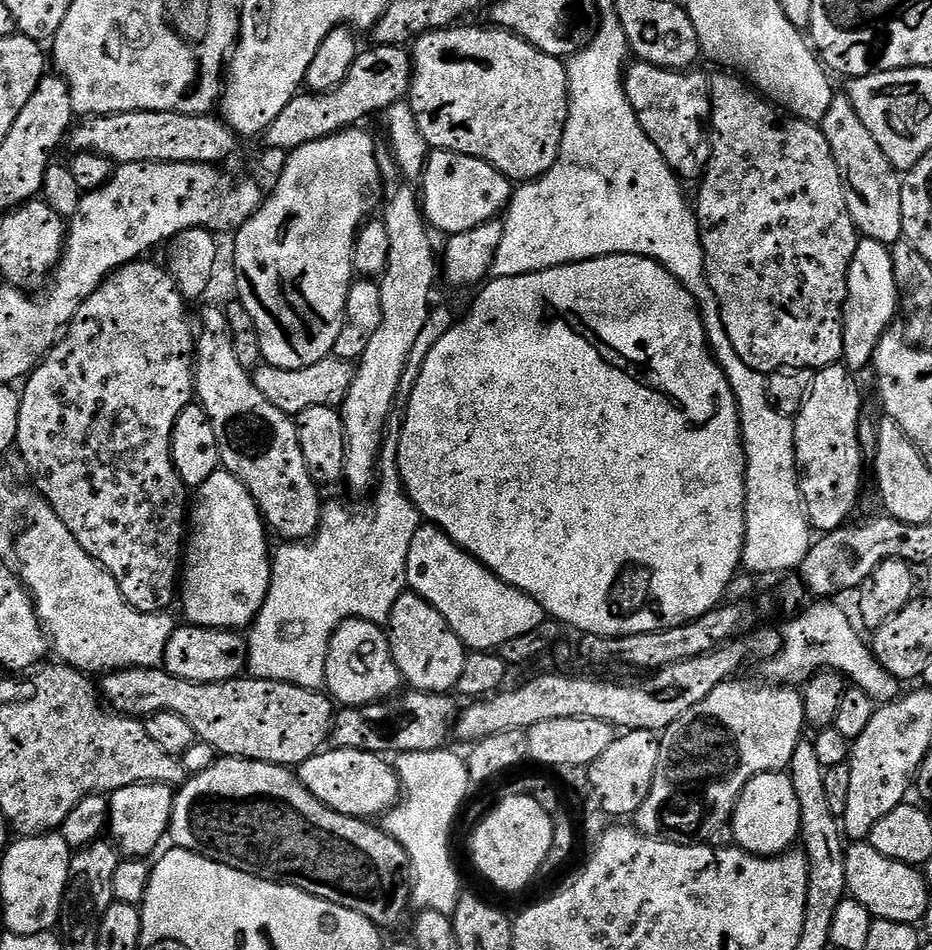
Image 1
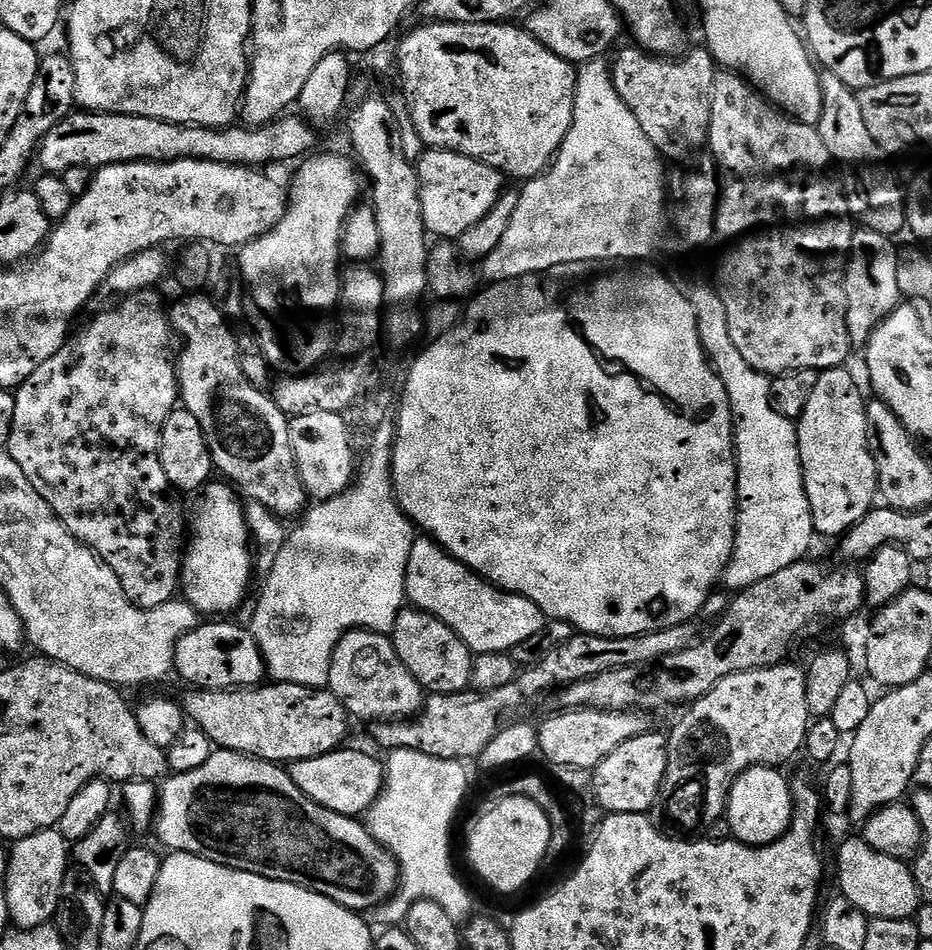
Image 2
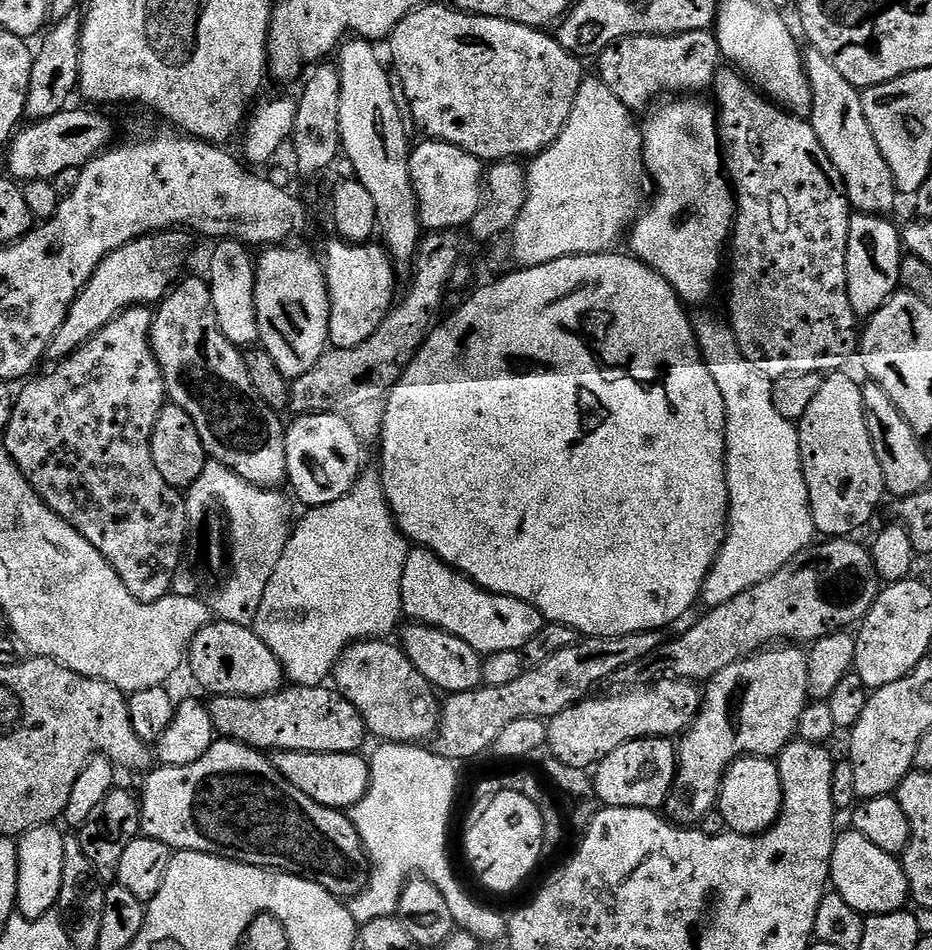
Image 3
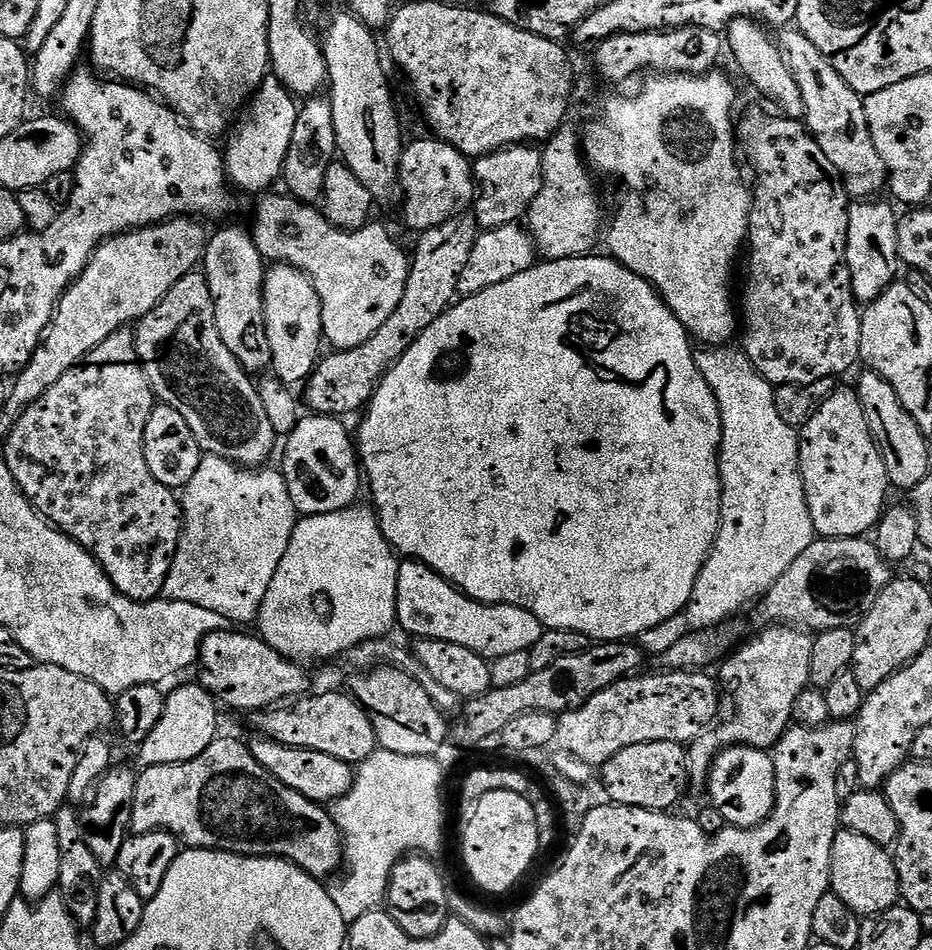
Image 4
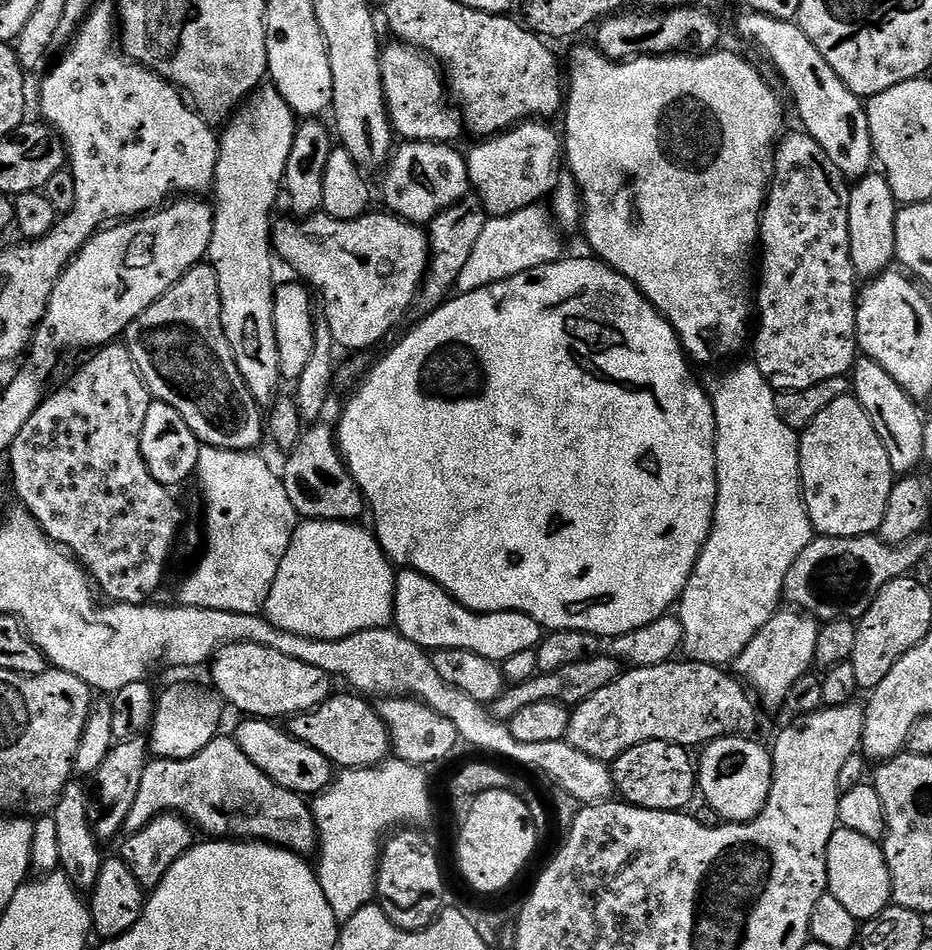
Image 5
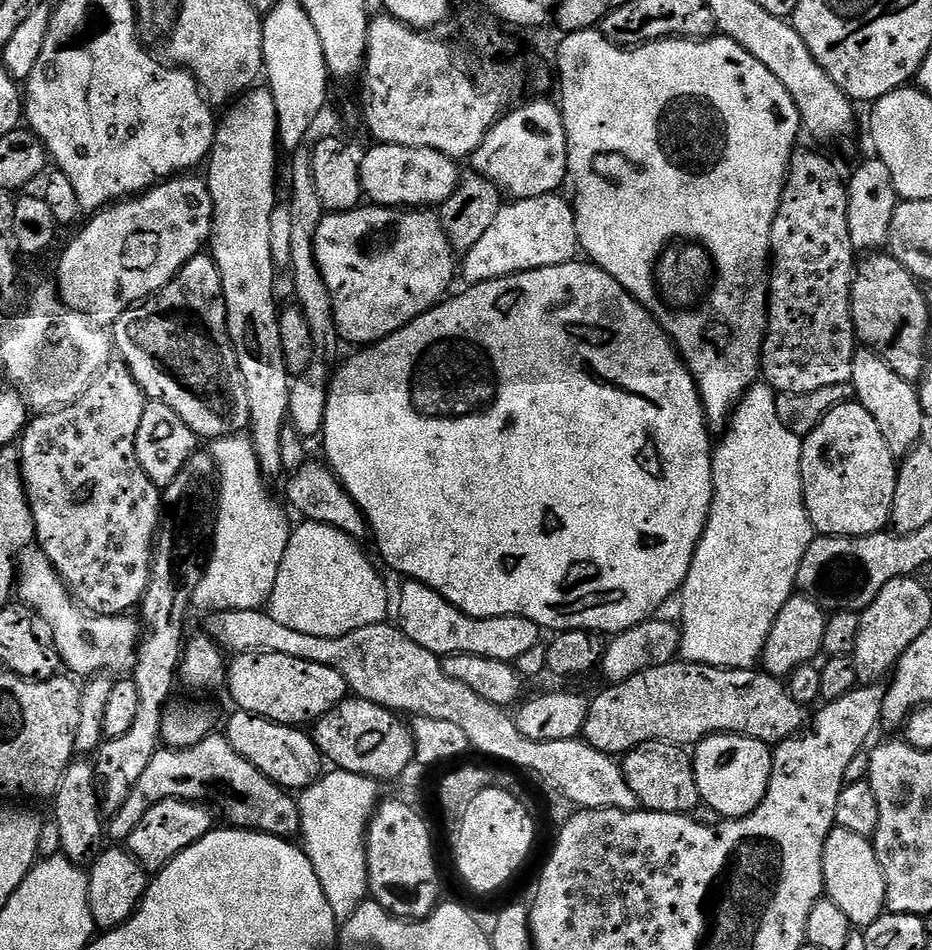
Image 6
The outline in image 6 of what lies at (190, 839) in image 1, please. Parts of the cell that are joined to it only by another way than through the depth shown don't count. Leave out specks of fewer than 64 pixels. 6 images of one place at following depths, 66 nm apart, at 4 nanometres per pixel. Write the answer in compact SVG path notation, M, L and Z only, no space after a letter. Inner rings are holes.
M211 734L204 741L188 749L161 747L150 758L150 766L138 778L138 786L130 790L122 808L113 814L106 824L107 839L112 842L127 841L130 830L142 822L142 814L163 800L203 801L204 792L216 799L215 807L234 828L250 832L265 832L271 836L292 838L300 830L300 806L295 795L280 788L266 774L262 774L234 746L230 746L227 735Z

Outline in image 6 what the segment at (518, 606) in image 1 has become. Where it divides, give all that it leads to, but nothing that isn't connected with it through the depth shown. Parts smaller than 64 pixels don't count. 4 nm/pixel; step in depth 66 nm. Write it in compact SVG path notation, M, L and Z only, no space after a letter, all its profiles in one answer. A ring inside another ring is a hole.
M408 580L400 588L400 620L398 627L418 646L430 650L438 657L454 654L474 654L491 660L514 662L542 643L542 629L530 618L521 616L499 616L479 620L460 612L442 594L416 580Z

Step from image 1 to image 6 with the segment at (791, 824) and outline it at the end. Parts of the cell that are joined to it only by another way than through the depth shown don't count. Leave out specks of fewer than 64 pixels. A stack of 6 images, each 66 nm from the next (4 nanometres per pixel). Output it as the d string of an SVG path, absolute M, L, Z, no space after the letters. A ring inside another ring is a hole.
M708 736L694 748L696 781L700 799L726 818L749 816L764 800L772 777L773 749L749 736Z

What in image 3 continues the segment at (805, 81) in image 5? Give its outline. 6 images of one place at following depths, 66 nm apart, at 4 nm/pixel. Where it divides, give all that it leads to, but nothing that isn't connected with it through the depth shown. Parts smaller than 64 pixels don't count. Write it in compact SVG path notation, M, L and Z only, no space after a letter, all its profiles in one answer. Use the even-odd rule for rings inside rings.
M809 47L803 53L803 61L813 90L810 123L814 134L818 134L818 142L822 142L822 150L830 154L830 162L834 162L838 174L842 174L849 205L866 216L887 217L888 211L898 201L896 183L886 158L882 158L882 150L878 150L878 142L874 142L874 134L870 134L870 122L866 122L861 93L846 82L846 78L838 74L834 62L822 58L816 48Z

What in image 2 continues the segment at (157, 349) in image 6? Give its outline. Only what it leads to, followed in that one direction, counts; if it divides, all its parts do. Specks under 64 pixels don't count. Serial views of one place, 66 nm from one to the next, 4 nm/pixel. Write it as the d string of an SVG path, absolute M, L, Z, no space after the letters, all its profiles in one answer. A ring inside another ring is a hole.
M208 294L184 297L170 308L173 333L184 339L184 349L179 349L176 360L176 379L180 381L183 407L202 426L215 471L219 475L221 472L225 476L221 477L245 501L260 504L277 518L299 517L310 497L295 464L289 417L278 410L267 391L248 383L240 365L237 337L232 337L231 330L224 325L226 316L221 305L219 308Z

